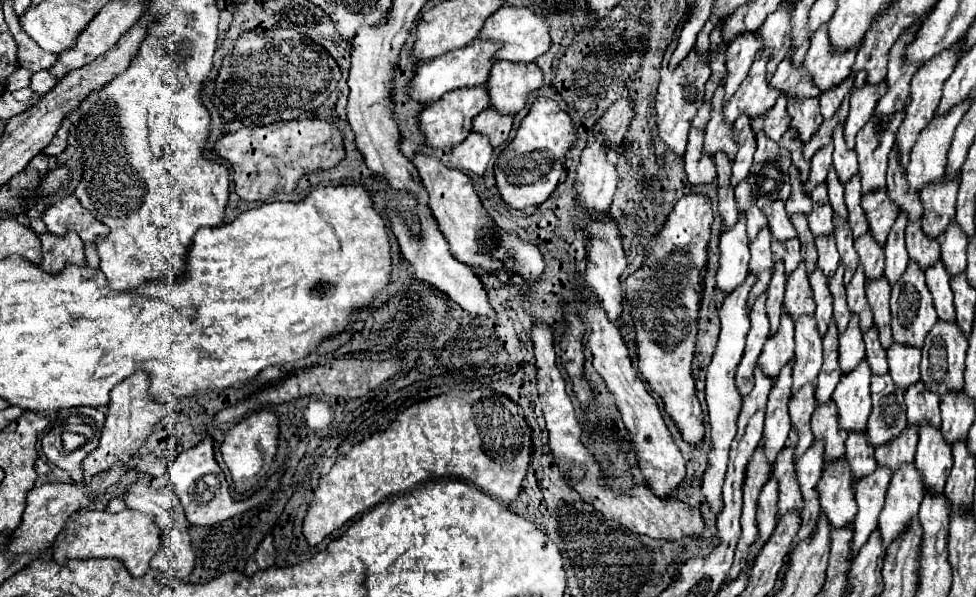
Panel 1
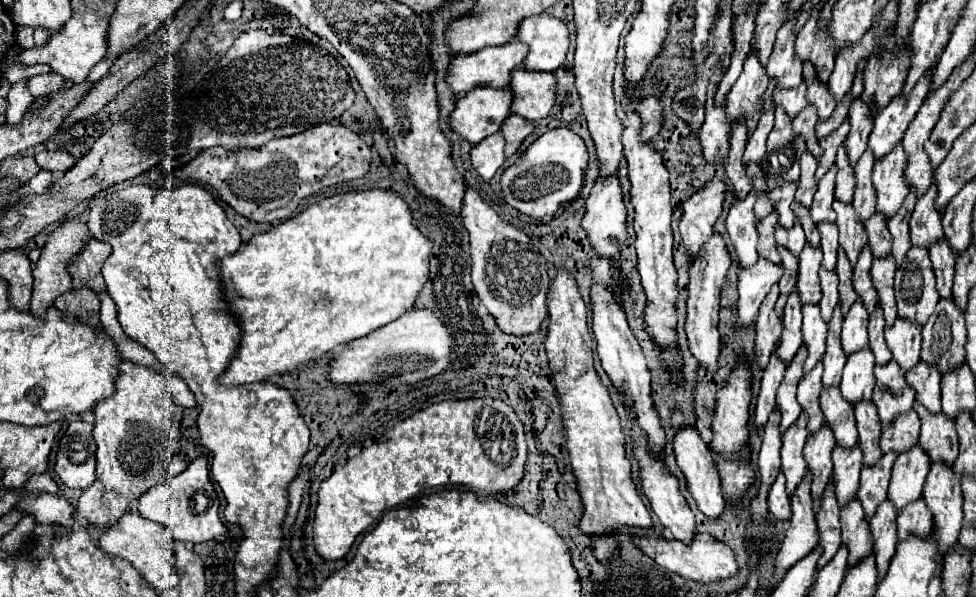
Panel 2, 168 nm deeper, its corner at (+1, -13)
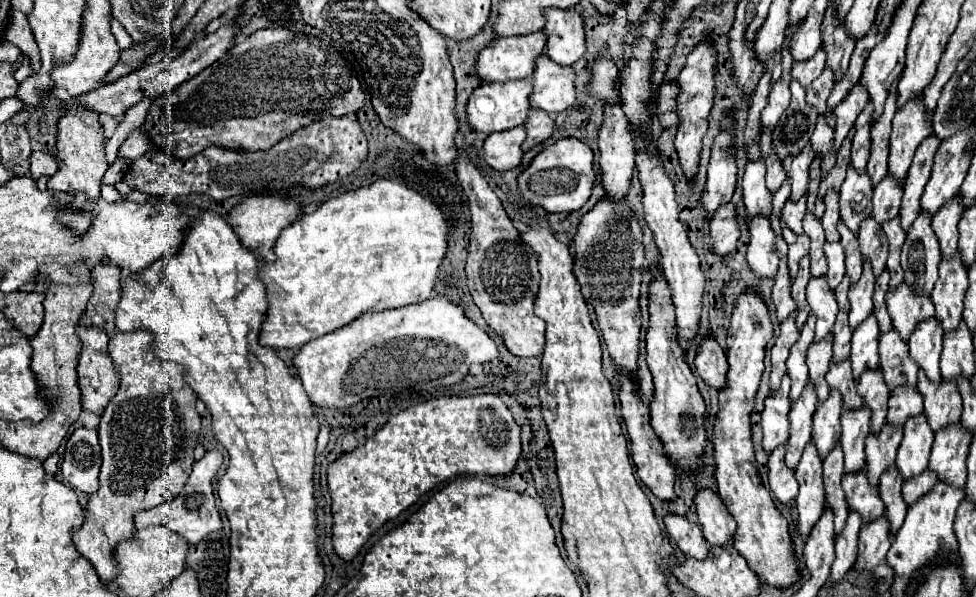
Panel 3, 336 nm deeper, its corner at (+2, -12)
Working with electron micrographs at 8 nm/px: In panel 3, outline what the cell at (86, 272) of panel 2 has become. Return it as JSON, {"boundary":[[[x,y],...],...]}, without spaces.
{"boundary":[[[97,265],[97,281],[93,281],[93,295],[87,303],[81,325],[99,327],[107,335],[115,333],[115,309],[121,301],[119,277],[119,269],[113,269],[113,265]]]}

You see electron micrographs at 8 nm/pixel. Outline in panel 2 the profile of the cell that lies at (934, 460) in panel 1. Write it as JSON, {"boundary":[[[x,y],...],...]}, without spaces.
{"boundary":[[[914,404],[922,420],[920,446],[928,454],[930,462],[942,460],[946,466],[952,466],[958,458],[958,436],[954,430],[954,422],[944,414],[930,414],[924,406]]]}

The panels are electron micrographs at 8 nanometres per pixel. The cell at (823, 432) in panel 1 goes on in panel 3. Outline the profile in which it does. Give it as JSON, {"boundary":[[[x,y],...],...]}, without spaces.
{"boundary":[[[845,359],[841,363],[831,363],[831,367],[827,371],[827,383],[831,389],[841,391],[845,407],[861,407],[861,403],[863,403],[861,395],[857,393],[857,381],[853,381],[853,379],[855,377],[853,377],[849,359]]]}

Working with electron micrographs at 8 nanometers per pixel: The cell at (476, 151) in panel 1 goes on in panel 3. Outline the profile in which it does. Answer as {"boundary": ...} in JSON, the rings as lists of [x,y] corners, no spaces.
{"boundary":[[[513,127],[507,131],[491,133],[485,139],[485,161],[497,171],[519,167],[523,159],[521,145],[525,139],[527,139],[525,127]]]}

